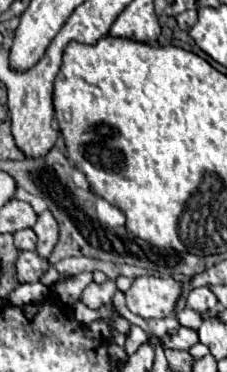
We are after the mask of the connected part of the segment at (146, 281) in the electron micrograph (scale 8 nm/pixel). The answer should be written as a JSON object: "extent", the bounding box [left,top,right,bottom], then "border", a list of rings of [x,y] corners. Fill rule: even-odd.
{"extent":[125,276,181,318],"border":[[[141,276],[135,278],[131,288],[125,292],[127,308],[145,318],[165,318],[173,316],[175,302],[181,294],[181,284],[173,278],[157,278],[157,276]]]}

